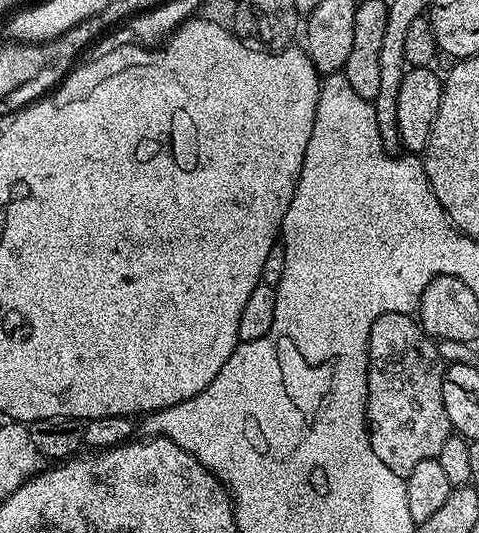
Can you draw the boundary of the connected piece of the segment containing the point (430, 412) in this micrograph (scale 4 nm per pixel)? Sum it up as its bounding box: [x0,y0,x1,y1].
[367,312,453,479]

